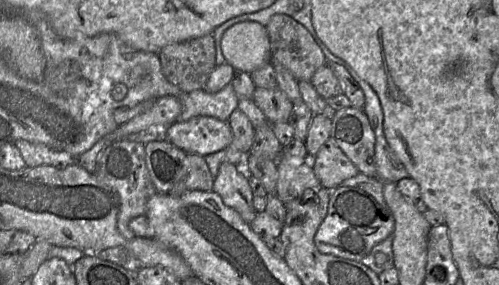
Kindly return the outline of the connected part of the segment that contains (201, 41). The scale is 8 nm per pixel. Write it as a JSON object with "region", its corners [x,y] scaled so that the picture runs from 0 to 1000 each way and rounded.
{"region":[[[425,119],[333,158],[317,189],[327,260],[367,323],[409,312],[433,235]]]}

